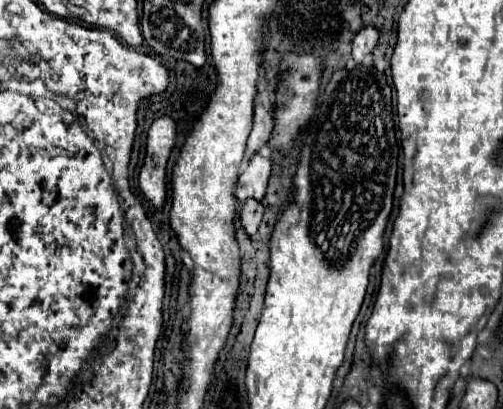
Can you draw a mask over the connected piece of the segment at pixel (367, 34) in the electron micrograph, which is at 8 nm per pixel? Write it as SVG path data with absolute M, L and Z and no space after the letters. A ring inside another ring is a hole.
M363 27L353 39L353 59L357 65L363 63L363 57L375 49L379 41L379 33L375 27Z

